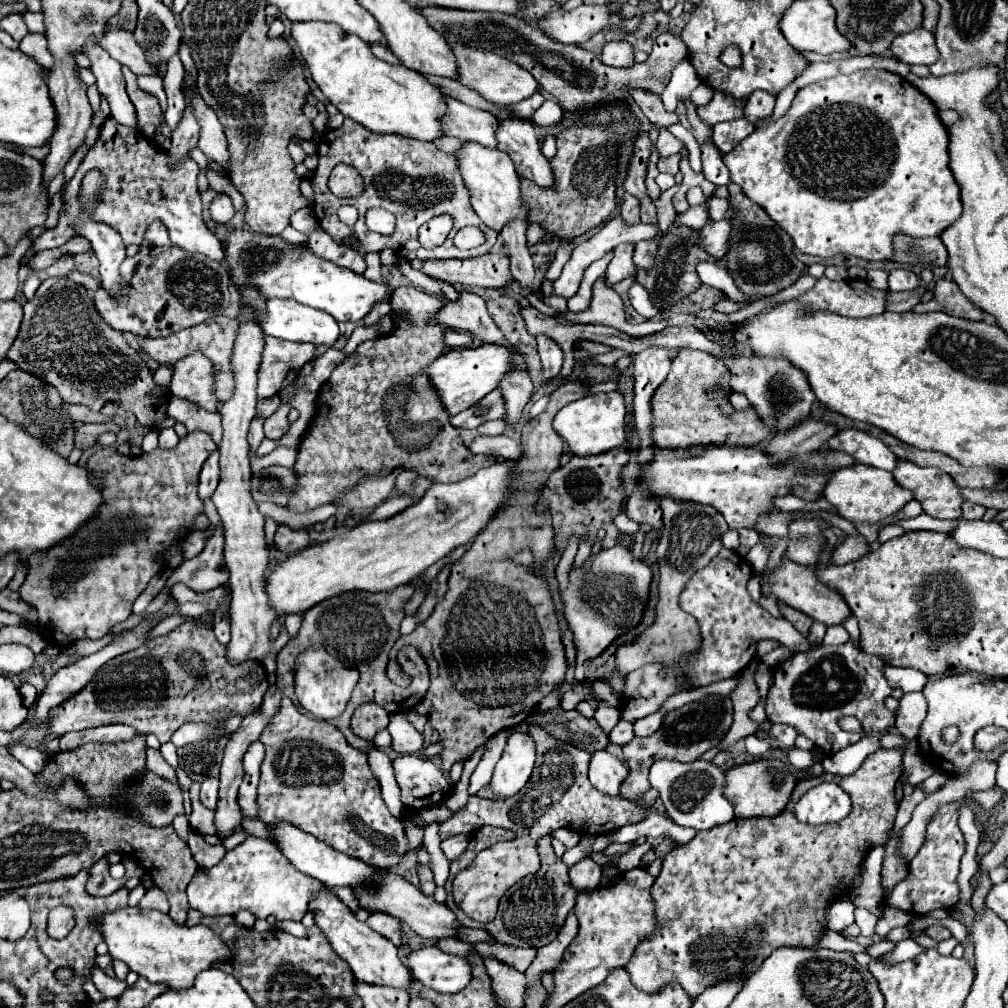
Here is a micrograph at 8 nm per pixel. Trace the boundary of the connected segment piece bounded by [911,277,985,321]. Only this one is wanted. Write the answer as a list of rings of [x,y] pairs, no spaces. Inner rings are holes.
[[[943,277],[941,281],[937,281],[935,291],[933,291],[933,299],[929,303],[917,303],[911,311],[913,313],[941,311],[941,313],[971,319],[971,321],[981,321],[981,317],[985,315],[981,309],[973,307],[965,299],[965,295],[961,295],[961,291],[957,291],[957,285],[953,283],[951,277]]]

